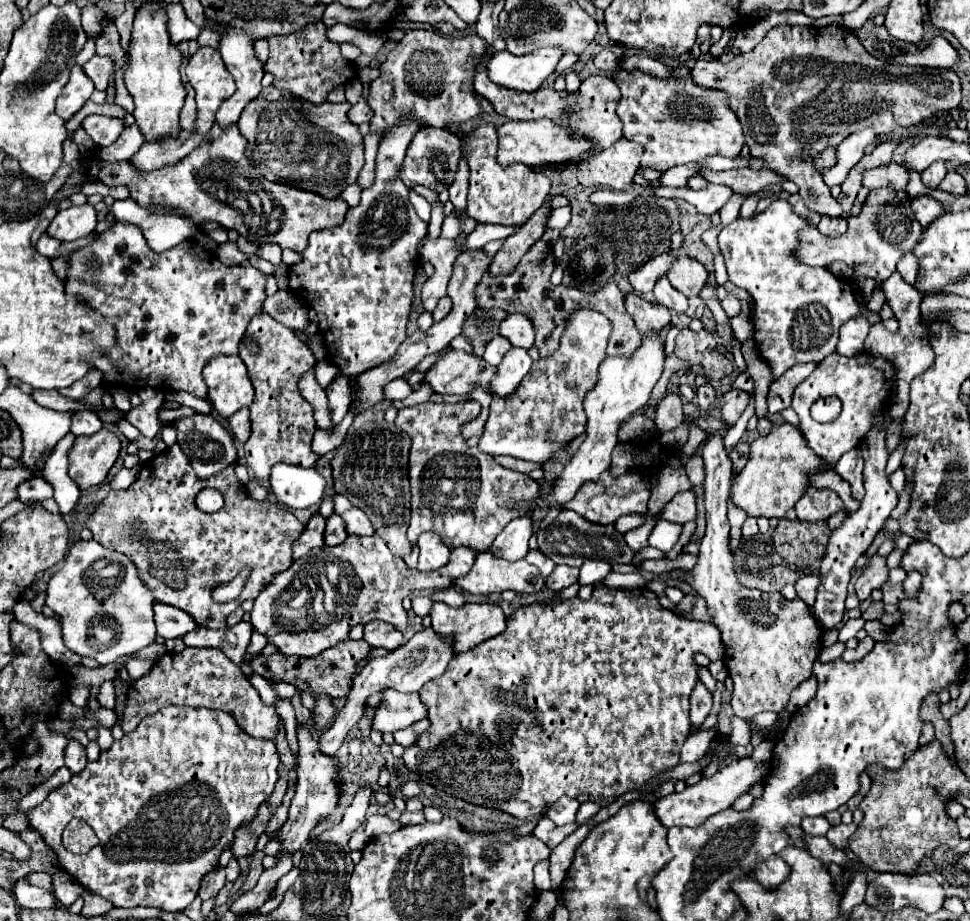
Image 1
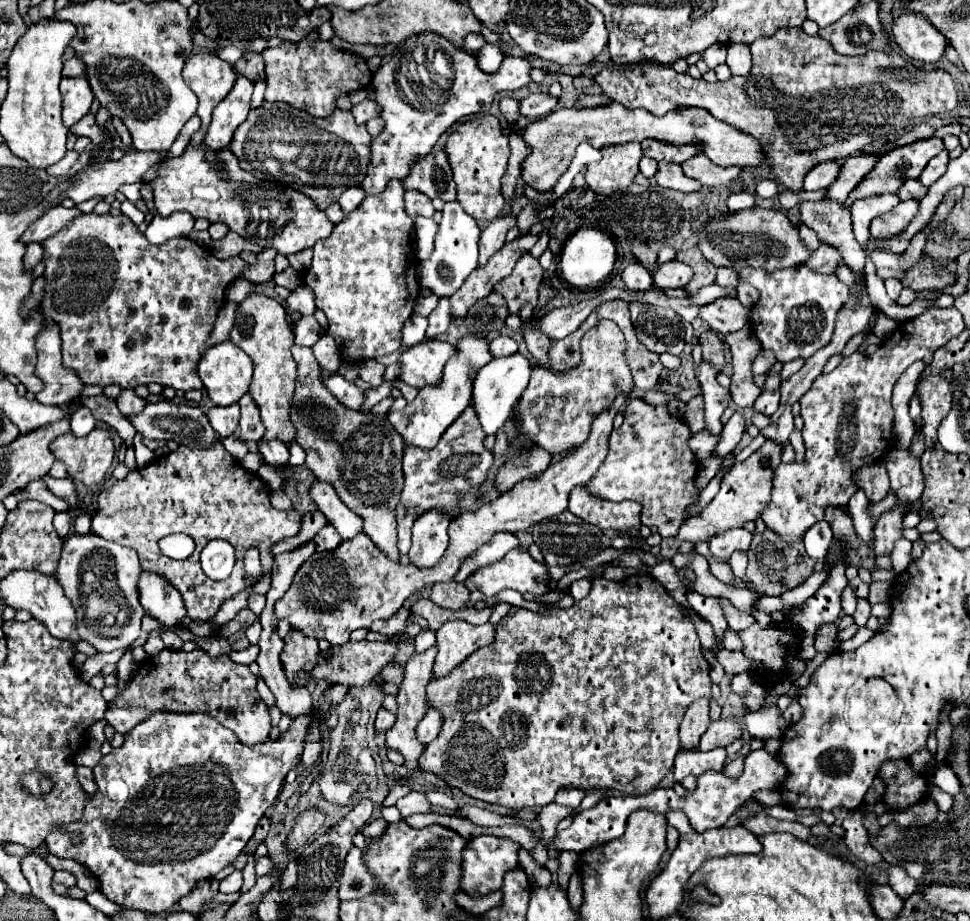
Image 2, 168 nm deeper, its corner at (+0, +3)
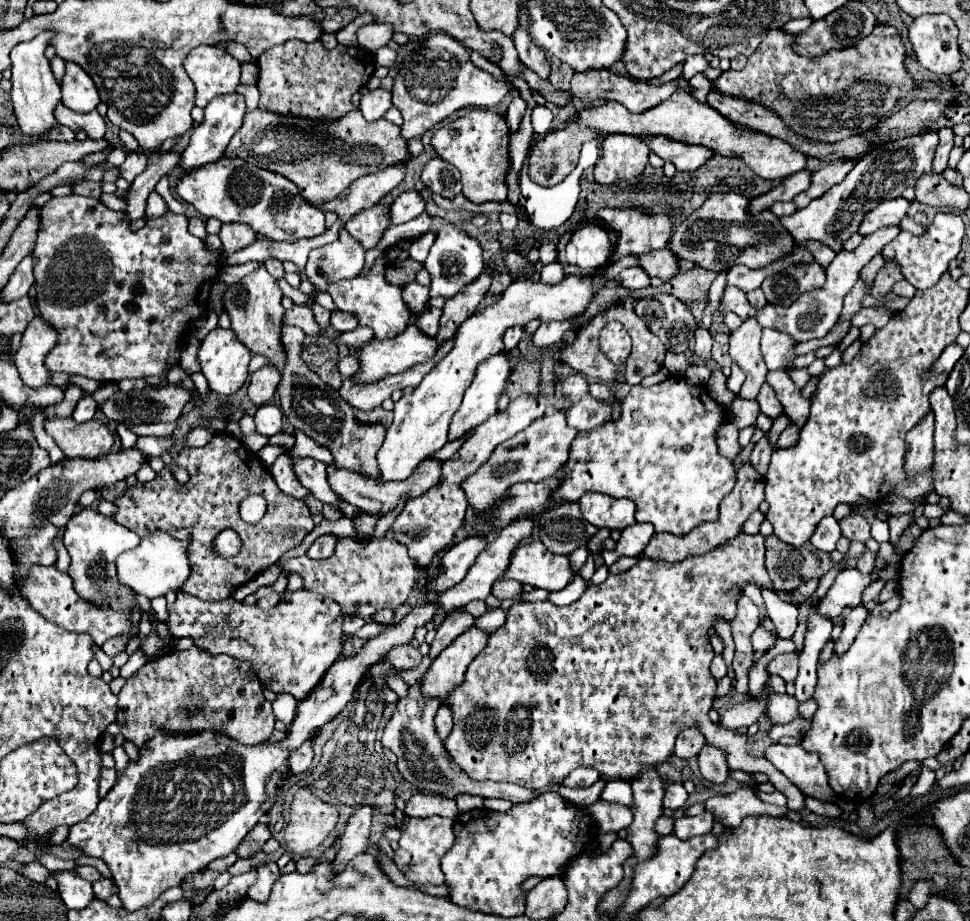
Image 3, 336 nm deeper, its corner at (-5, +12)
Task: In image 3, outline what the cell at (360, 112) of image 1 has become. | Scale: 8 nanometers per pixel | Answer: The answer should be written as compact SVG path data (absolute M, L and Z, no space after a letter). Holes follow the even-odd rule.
M377 88L377 90L361 96L359 110L363 112L365 120L369 120L369 122L379 120L389 108L391 108L391 92L383 90L383 88Z

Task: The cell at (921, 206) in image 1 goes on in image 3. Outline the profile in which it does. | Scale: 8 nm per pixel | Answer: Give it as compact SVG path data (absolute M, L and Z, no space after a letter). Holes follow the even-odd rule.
M893 198L885 200L877 208L869 210L859 226L859 234L873 234L879 228L889 228L889 226L899 226L899 222L907 216L907 210L911 206L911 200L907 198Z

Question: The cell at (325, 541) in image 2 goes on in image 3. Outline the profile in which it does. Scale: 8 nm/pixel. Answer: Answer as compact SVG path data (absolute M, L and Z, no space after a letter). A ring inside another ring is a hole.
M323 534L319 536L313 546L309 548L307 556L309 558L315 558L315 560L323 560L323 558L329 558L335 550L335 544L337 544L337 536L335 534Z

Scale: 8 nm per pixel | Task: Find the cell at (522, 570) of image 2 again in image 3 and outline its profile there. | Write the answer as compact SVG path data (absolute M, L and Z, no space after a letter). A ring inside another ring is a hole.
M531 542L515 548L503 578L513 578L521 584L553 592L563 590L573 580L573 572L567 556L551 554L541 542Z

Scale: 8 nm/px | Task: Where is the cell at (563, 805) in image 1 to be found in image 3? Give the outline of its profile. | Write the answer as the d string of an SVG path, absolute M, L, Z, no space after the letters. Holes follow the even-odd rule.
M577 768L563 780L563 786L569 786L569 788L589 788L597 780L599 780L599 772L597 770L593 770L593 768Z

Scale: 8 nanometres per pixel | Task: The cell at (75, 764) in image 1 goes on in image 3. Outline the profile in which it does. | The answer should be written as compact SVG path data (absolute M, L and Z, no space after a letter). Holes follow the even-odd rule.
M101 768L101 778L99 778L99 796L105 796L105 792L109 792L109 788L115 784L117 772L109 770L109 768Z

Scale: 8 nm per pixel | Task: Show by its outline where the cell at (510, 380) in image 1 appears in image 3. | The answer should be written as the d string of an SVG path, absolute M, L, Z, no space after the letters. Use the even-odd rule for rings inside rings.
M505 352L495 354L495 356L491 356L491 358L487 358L485 362L479 364L473 382L471 382L469 390L465 392L465 398L463 398L457 414L453 416L453 424L449 428L449 440L455 440L455 438L463 436L467 430L483 424L487 418L491 418L493 414L497 414L497 402L499 402L501 394L505 392L505 388L509 386L511 374L513 374L511 360L509 360L509 356Z

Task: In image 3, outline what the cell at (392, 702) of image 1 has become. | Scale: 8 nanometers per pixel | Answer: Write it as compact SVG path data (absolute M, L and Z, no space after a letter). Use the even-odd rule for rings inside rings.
M395 674L395 676L387 676L387 684L389 684L389 688L401 698L401 696L407 696L407 684L401 680L401 676L399 674Z

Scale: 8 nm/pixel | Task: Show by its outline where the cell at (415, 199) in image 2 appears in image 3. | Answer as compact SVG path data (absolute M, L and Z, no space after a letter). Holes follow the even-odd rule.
M409 190L409 192L403 192L393 204L393 224L403 224L403 222L409 222L413 218L417 218L423 210L425 210L427 202L423 200L423 196L417 192L417 190Z

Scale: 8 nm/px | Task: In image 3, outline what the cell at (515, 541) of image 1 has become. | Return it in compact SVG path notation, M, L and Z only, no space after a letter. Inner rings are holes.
M471 536L471 538L457 542L455 546L451 546L443 554L443 560L439 566L439 576L433 584L433 588L437 592L445 592L447 588L459 584L465 578L465 574L469 572L477 554L481 554L485 550L485 544L487 544L485 536Z

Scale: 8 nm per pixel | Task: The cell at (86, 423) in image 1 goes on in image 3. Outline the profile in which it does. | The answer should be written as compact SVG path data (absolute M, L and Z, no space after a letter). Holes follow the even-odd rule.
M85 394L85 396L79 400L79 404L77 404L75 412L73 412L73 420L75 420L75 422L87 422L87 420L93 418L95 412L97 412L95 400L93 400L89 394Z

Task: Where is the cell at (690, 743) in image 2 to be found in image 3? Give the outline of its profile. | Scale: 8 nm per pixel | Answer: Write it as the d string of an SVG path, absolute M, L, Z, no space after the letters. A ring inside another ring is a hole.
M691 726L691 728L683 728L677 736L677 744L675 744L675 756L679 758L691 758L697 756L699 750L705 746L705 736L701 734L699 728Z

